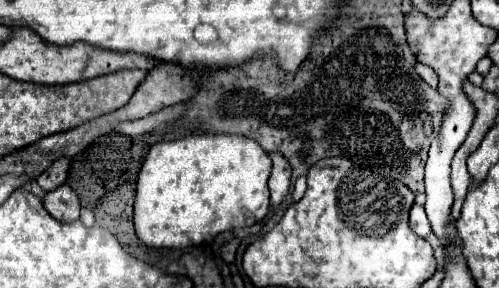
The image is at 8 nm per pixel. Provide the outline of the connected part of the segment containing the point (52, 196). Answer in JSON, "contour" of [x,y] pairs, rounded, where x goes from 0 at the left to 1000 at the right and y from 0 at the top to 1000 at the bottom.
{"contour":[[[120,639],[112,660],[96,667],[88,681],[88,722],[104,743],[104,757],[128,771],[144,771],[160,750],[160,694],[136,639]]]}

